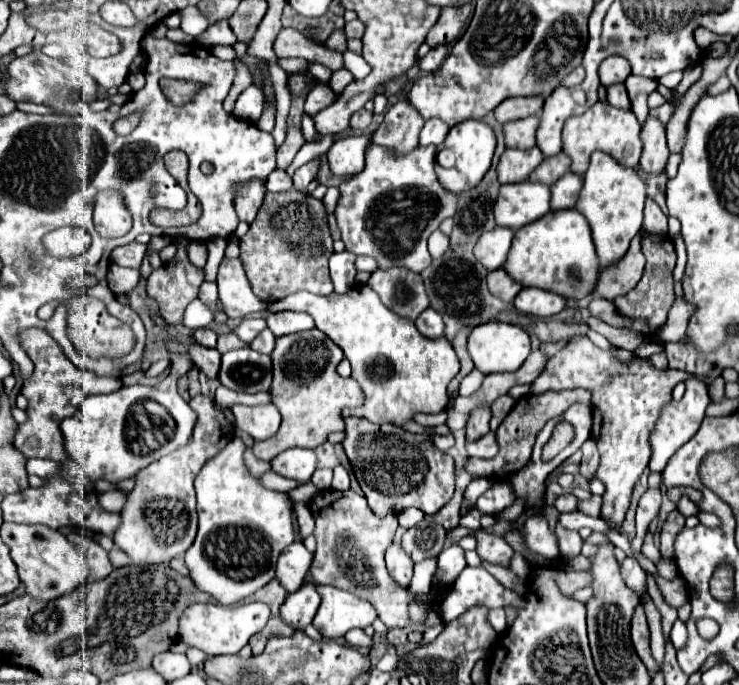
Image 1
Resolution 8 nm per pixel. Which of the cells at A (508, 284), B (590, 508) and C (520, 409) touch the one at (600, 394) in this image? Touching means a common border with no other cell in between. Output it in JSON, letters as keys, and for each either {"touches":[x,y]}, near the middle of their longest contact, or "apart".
{"A":"apart","B":{"touches":[601,506]},"C":{"touches":[567,389]}}

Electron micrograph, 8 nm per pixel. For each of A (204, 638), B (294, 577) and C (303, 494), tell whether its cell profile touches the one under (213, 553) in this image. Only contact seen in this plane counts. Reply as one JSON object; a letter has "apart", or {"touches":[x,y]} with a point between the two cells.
{"A":{"touches":[229,605]},"B":{"touches":[278,557]},"C":{"touches":[289,499]}}

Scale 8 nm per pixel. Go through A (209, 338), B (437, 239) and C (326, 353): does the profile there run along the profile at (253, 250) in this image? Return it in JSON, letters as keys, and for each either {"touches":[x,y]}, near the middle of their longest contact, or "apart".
{"A":"apart","B":"apart","C":"apart"}

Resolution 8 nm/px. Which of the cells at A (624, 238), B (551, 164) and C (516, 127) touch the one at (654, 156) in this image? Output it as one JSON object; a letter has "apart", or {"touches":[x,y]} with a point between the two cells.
{"A":{"touches":[641,170]},"B":"apart","C":"apart"}

